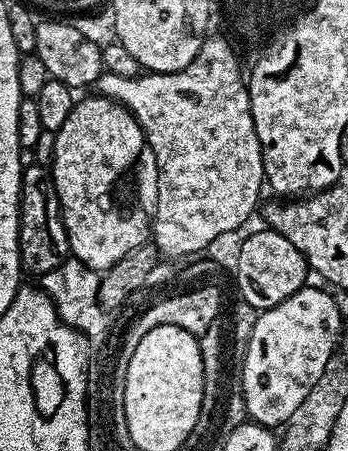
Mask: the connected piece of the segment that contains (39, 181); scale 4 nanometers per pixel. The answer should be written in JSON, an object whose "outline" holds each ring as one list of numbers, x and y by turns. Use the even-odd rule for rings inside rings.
{"outline":[[26,165,21,172,21,211,19,212,19,260,26,275,40,276,59,268,70,257,67,232,61,219,60,200,56,195,50,167]]}

